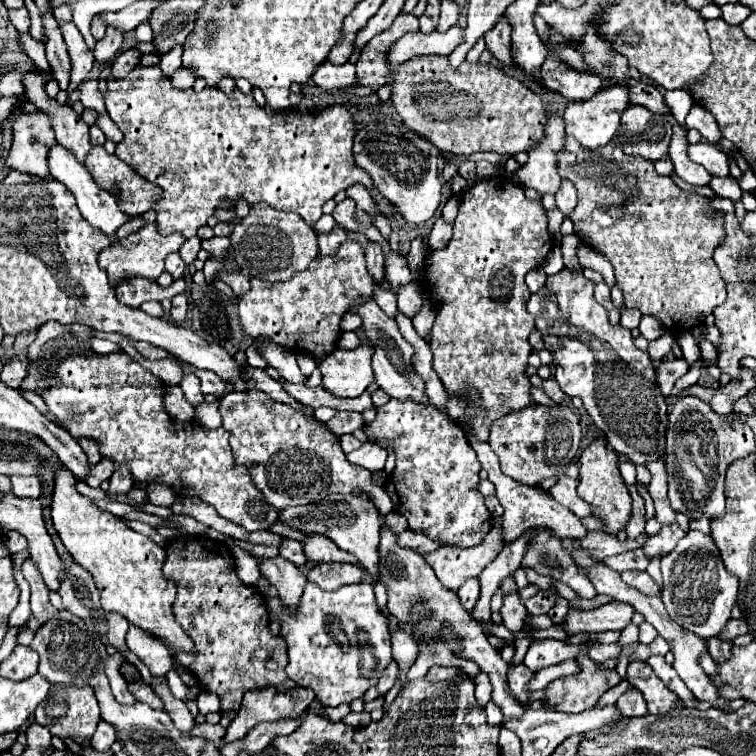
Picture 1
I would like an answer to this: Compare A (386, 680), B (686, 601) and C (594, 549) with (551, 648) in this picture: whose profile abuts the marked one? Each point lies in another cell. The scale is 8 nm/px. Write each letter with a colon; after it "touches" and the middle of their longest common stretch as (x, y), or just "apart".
A: apart
B: apart
C: apart

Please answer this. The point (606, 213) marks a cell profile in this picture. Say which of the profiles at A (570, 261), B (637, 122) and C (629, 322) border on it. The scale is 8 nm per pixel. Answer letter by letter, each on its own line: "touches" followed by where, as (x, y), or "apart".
A: touches (578, 236)
B: touches (631, 154)
C: touches (633, 308)

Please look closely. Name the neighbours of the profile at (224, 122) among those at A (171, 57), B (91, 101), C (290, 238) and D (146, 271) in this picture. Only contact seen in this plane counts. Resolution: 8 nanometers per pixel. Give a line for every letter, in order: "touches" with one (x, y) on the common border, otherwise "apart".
A: touches (163, 71)
B: touches (105, 105)
C: touches (284, 211)
D: touches (169, 234)

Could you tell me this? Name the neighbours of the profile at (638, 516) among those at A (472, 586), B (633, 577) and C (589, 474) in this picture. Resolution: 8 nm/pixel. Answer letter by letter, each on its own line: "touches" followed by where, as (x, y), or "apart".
A: apart
B: apart
C: touches (631, 506)

